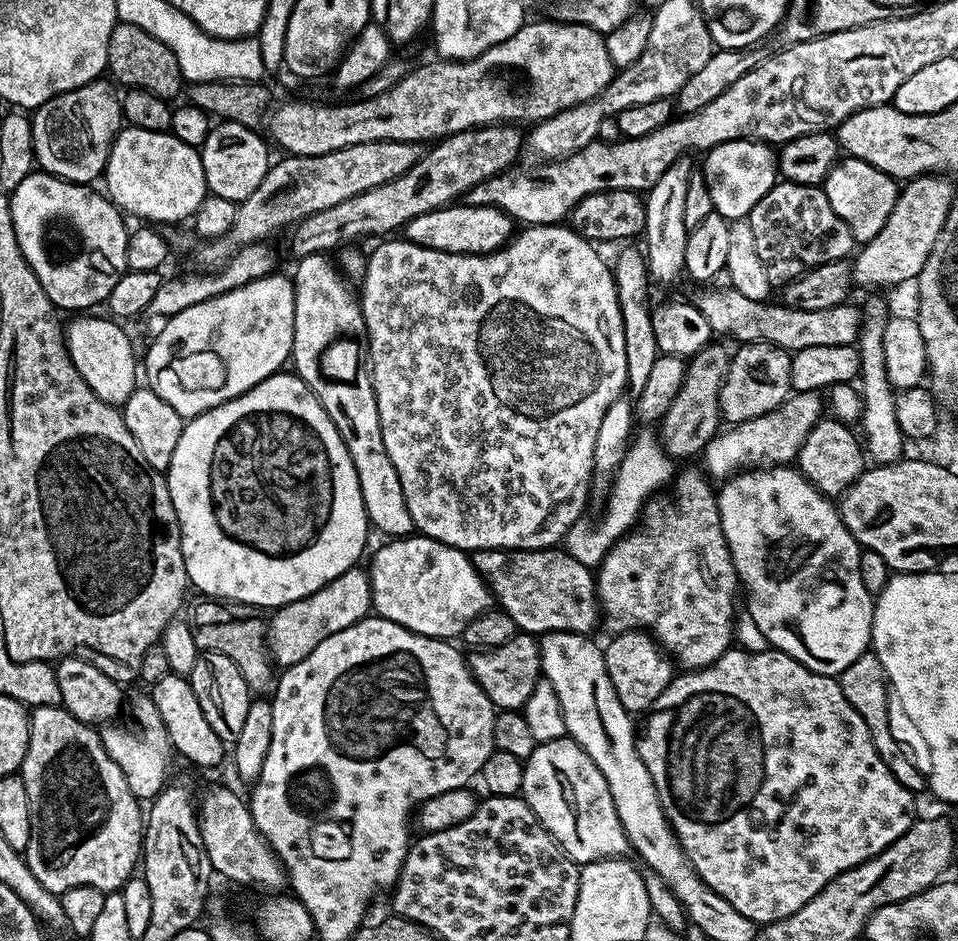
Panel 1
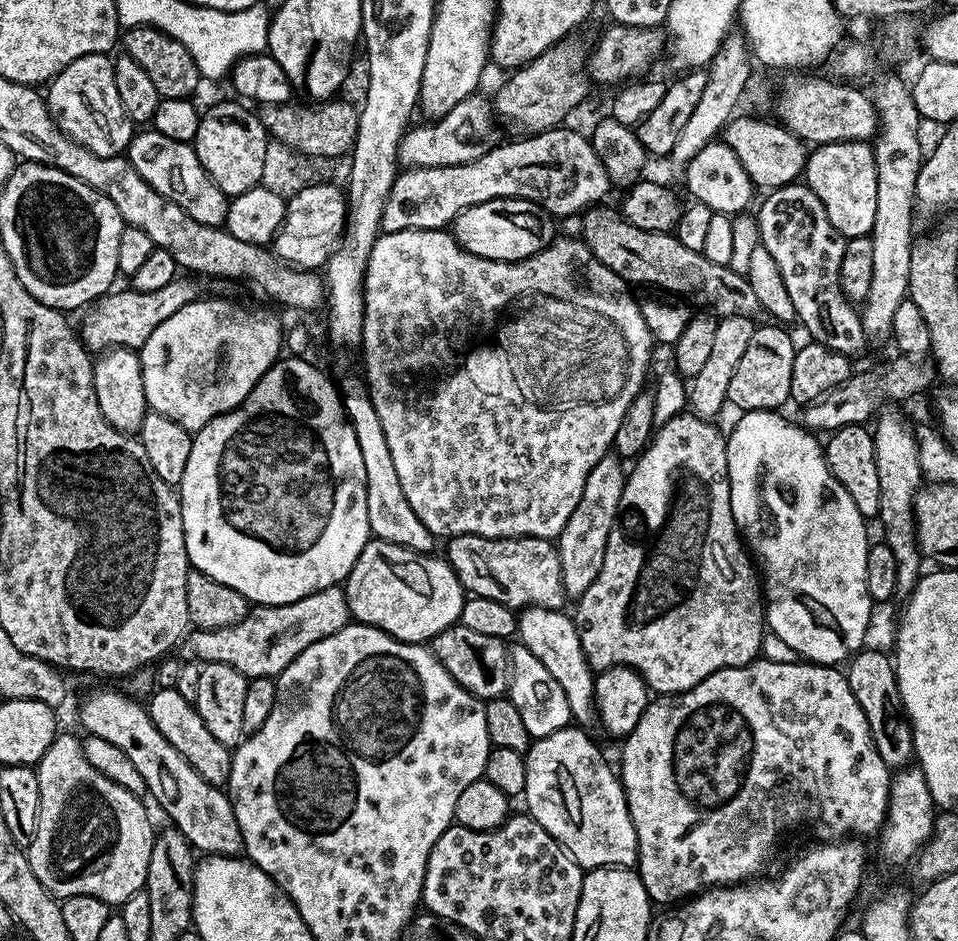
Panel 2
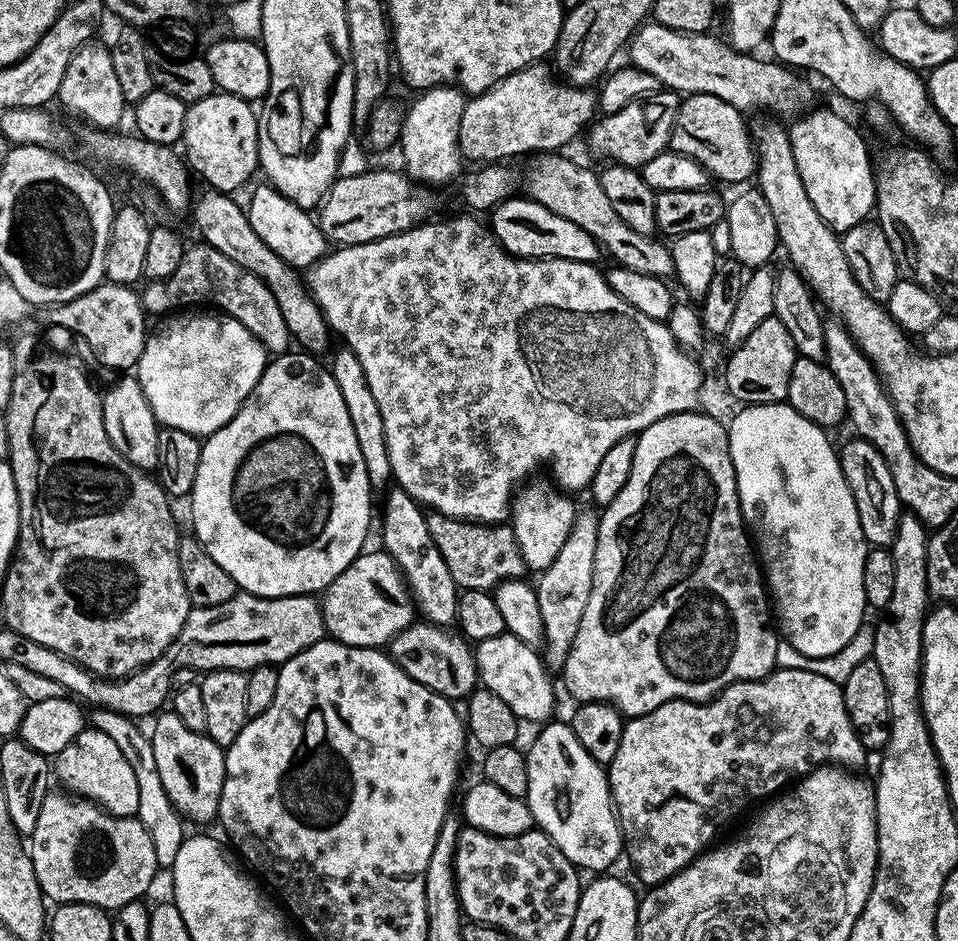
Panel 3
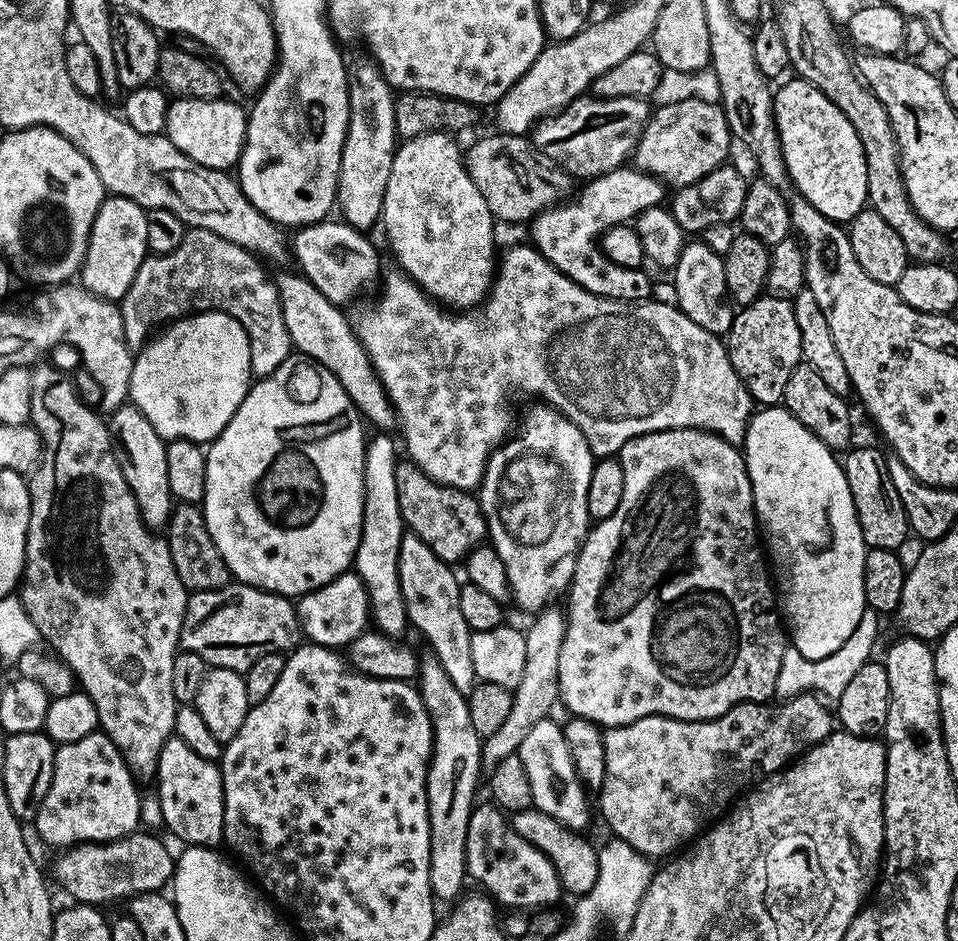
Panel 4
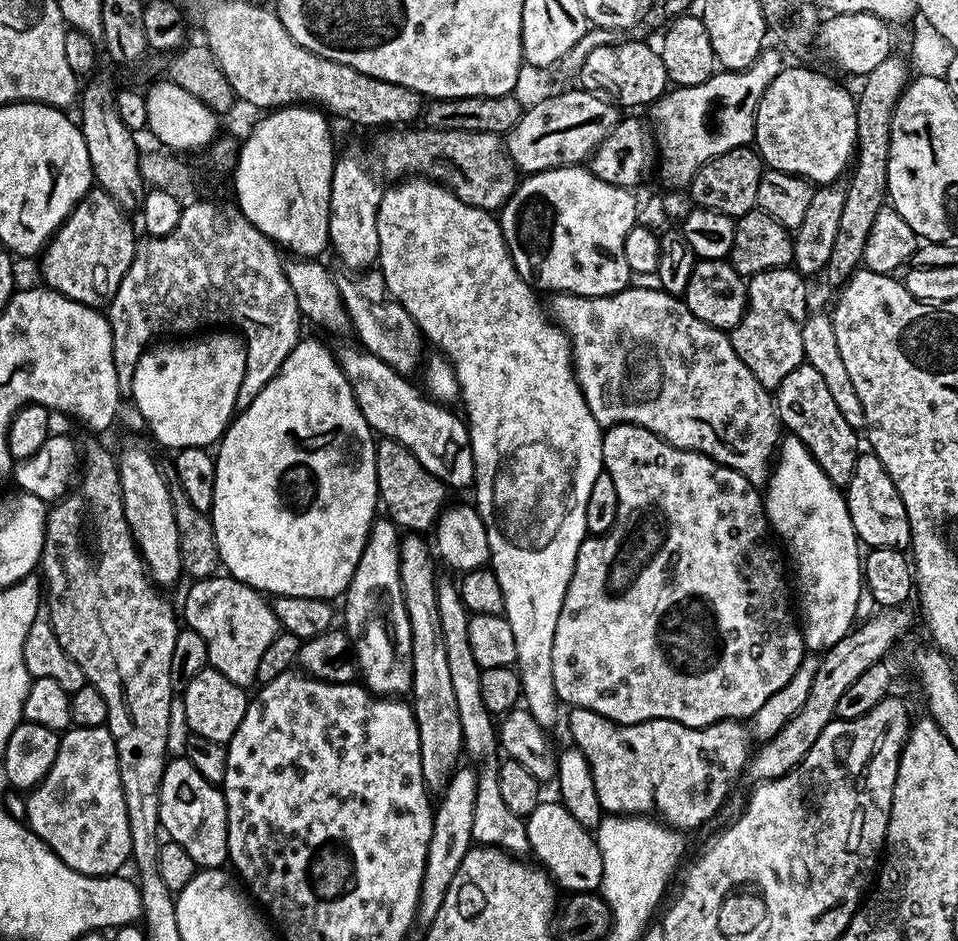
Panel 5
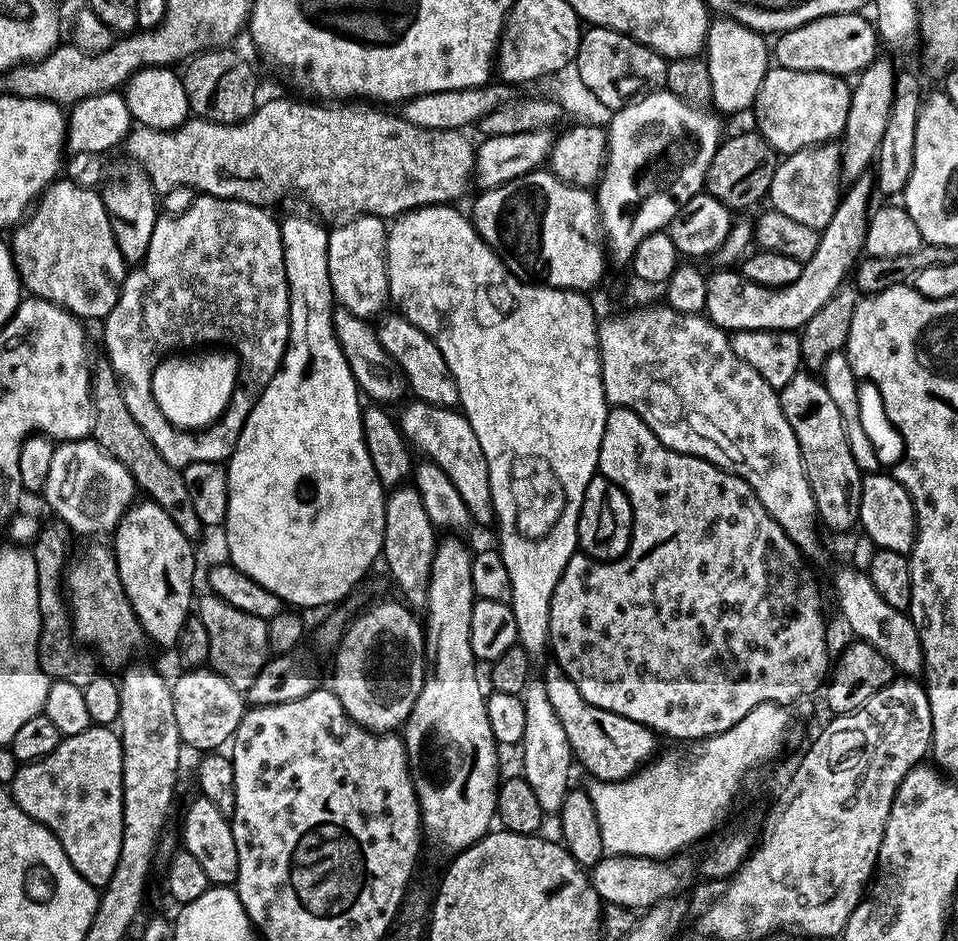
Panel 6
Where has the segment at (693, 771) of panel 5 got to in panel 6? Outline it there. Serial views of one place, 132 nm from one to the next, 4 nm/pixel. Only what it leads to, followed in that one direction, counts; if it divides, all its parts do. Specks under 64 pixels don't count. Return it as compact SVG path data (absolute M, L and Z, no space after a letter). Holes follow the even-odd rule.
M555 662L549 664L549 668L542 673L546 698L550 698L550 706L554 706L554 714L558 714L562 730L566 730L566 742L570 742L575 763L579 767L581 764L592 780L624 780L640 771L657 755L657 733L644 724L622 718L622 714L614 714L610 710L602 710L602 706L586 702L578 686L574 686L560 665Z

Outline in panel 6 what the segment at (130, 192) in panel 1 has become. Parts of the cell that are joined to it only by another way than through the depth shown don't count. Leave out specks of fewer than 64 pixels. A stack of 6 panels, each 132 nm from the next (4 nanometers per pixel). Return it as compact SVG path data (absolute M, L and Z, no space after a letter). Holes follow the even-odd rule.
M413 399L411 403L403 405L405 408L401 410L400 416L398 412L398 423L401 432L404 433L404 439L417 453L421 452L419 454L421 457L431 460L439 468L446 470L450 482L454 482L458 494L462 494L462 502L466 502L466 510L477 525L479 523L491 525L494 517L490 494L490 470L486 470L486 454L482 454L482 446L478 446L478 437L475 436L470 422L464 417L463 412L456 408L444 408L441 404L428 404L425 400L417 399Z

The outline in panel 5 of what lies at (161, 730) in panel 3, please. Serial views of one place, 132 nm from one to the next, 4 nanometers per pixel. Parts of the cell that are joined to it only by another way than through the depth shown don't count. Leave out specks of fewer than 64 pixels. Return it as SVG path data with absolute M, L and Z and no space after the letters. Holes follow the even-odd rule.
M186 758L169 759L164 765L162 782L160 783L160 826L171 843L182 846L190 858L194 858L197 869L223 869L228 859L228 811L224 801L224 793L217 785L206 782L198 769Z

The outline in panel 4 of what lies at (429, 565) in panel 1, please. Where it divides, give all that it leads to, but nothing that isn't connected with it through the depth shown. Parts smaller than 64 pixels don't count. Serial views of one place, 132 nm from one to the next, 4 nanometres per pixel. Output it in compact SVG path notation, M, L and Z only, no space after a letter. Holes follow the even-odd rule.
M349 570L326 586L306 592L295 601L296 616L300 619L300 631L311 643L321 644L333 650L347 649L348 643L362 634L370 624L368 591L355 571Z

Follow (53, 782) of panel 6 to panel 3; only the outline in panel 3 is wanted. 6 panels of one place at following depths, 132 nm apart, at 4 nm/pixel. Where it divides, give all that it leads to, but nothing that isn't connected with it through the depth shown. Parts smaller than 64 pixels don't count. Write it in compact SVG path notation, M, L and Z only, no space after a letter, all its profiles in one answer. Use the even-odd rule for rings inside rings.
M91 726L85 727L83 732L66 746L66 750L59 752L54 758L54 776L60 779L59 787L67 790L77 798L91 800L99 808L109 812L112 816L135 816L138 810L138 783L134 778L134 772L130 768L126 757L118 750L117 743L109 735L100 733L99 730Z

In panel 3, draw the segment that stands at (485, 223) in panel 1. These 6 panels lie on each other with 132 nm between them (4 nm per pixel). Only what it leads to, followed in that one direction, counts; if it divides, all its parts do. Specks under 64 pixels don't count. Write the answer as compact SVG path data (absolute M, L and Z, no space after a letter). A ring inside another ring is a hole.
M509 198L491 209L490 227L496 241L511 256L519 256L529 260L573 260L583 264L596 264L602 249L598 241L590 238L582 226L574 226L567 218L560 217L546 206L527 198Z

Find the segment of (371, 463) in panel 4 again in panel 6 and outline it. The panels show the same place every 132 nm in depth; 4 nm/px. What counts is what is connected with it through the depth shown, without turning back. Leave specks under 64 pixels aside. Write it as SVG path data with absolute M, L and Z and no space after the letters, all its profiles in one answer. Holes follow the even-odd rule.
M399 599L380 600L360 612L343 629L335 645L336 665L332 668L330 691L356 724L371 732L392 734L407 720L422 690L424 630L417 613Z

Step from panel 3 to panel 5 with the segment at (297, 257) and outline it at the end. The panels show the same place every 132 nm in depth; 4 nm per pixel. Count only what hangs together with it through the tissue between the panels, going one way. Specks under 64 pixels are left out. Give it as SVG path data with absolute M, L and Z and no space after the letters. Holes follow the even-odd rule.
M360 270L355 274L344 275L348 276L341 275L336 285L346 306L351 331L353 333L356 331L355 339L359 347L365 352L374 354L374 358L382 358L382 362L386 362L386 366L390 366L395 372L412 374L416 367L417 371L425 355L425 341L414 318L406 314L406 310L397 300L389 298L384 275L378 270ZM420 355L422 355L421 360Z

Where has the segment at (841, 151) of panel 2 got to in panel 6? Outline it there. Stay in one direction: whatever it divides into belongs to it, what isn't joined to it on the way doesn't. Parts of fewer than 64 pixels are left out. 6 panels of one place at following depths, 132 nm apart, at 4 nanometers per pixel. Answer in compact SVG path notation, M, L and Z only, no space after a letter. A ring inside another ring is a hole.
M769 67L766 78L762 78L754 105L755 131L764 136L778 154L812 148L815 144L827 144L843 137L851 97L849 81L843 76Z

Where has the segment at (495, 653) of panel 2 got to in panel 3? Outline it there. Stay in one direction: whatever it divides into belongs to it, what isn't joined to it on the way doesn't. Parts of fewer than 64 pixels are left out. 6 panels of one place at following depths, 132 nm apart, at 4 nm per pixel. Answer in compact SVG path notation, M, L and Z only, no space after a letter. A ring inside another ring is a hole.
M413 622L394 637L392 643L387 645L386 651L402 671L410 674L410 678L414 678L414 682L426 686L447 700L463 701L478 687L473 645L451 627Z

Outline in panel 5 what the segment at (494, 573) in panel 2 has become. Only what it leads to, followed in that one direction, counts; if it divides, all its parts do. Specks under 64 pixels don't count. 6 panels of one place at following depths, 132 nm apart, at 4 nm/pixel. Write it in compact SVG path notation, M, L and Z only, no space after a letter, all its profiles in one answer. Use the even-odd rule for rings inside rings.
M383 438L376 441L376 457L374 458L376 471L376 494L379 503L386 511L387 519L393 520L397 528L408 534L424 534L435 529L436 519L446 507L450 495L448 485L443 484L406 446L393 440Z

